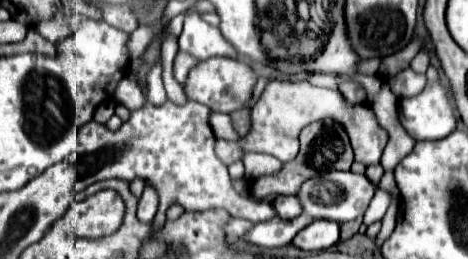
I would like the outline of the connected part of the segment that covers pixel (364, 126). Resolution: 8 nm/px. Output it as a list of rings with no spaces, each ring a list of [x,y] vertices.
[[[273,80],[271,84],[267,84],[261,98],[251,108],[251,130],[247,132],[247,136],[243,136],[237,142],[217,138],[215,152],[219,160],[227,166],[241,160],[243,154],[247,152],[263,152],[279,158],[281,162],[289,162],[299,152],[299,132],[311,122],[321,118],[333,118],[347,130],[357,162],[365,166],[379,164],[389,134],[385,128],[379,126],[369,104],[351,104],[339,90],[329,90],[311,86],[309,82],[289,82],[289,80]]]

